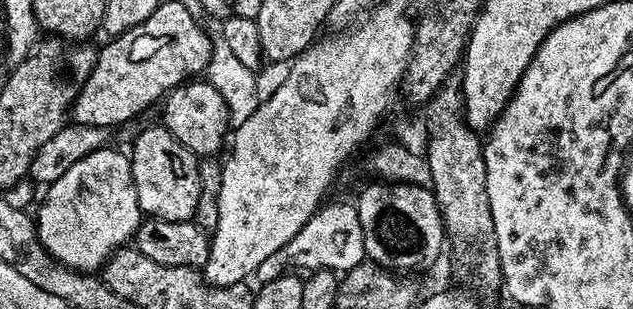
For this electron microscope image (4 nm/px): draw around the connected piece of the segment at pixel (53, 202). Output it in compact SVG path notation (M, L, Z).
M106 145L100 151L83 157L83 161L75 161L75 165L71 165L71 169L67 169L59 181L48 184L46 191L49 192L46 193L41 208L35 211L37 237L41 244L52 259L73 271L100 272L110 255L136 236L137 226L143 222L139 197L135 197L135 181L131 177L129 155L126 152L112 151L111 147Z

